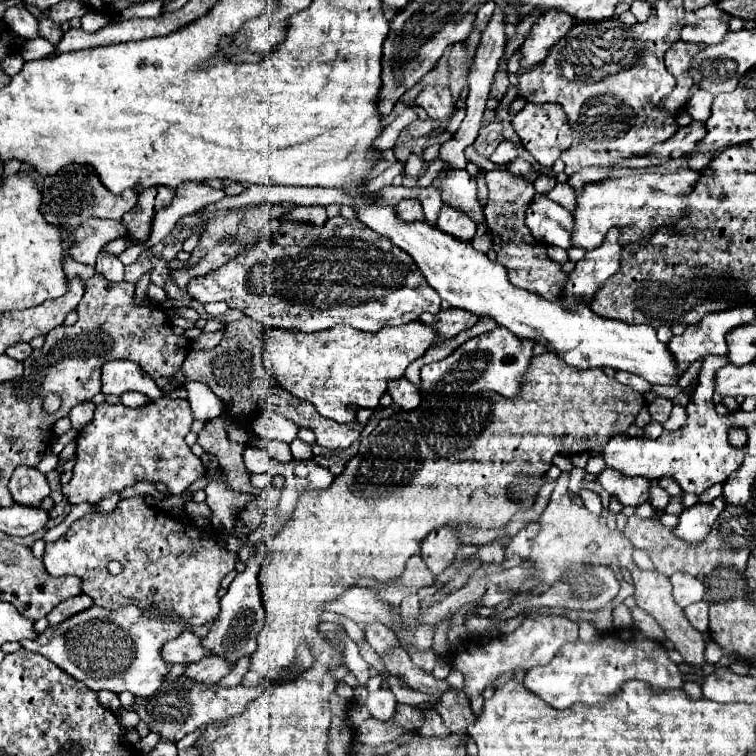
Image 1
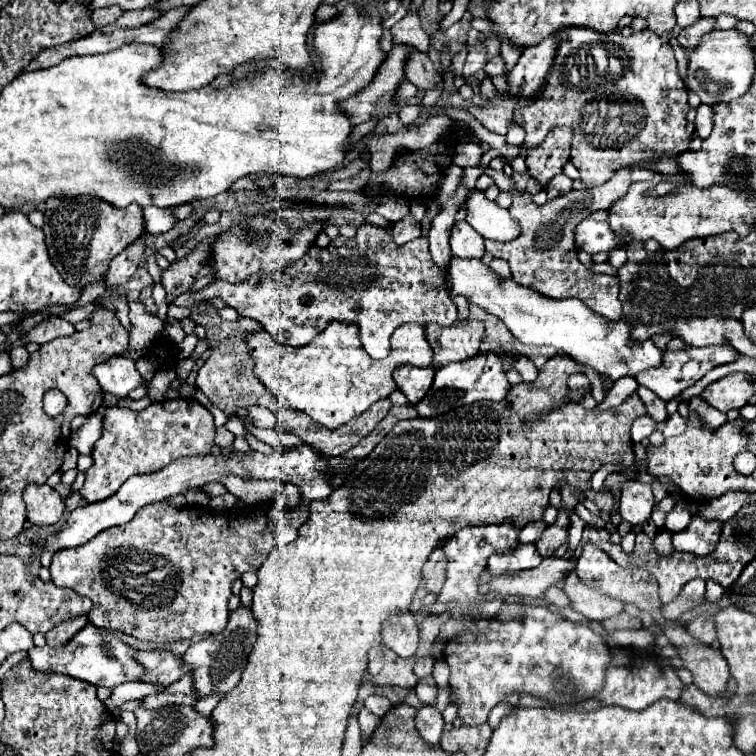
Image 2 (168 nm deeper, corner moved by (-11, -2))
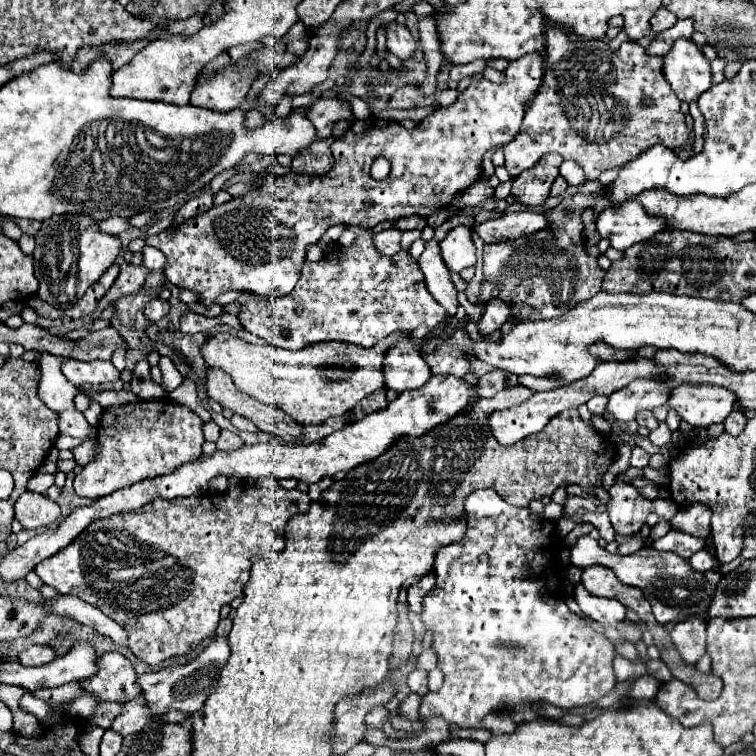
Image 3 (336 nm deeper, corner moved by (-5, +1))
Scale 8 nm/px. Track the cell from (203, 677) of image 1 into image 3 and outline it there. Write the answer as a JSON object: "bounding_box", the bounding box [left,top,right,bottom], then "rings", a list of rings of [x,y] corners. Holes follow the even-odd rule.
{"bounding_box":[110,697,152,737],"rings":[[[136,697],[128,705],[122,707],[122,711],[112,721],[110,729],[120,733],[122,737],[126,737],[126,735],[132,735],[132,733],[140,731],[148,721],[152,721],[152,715],[142,707],[142,699]]]}

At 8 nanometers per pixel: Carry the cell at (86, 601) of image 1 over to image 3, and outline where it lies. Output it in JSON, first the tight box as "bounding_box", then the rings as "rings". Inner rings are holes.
{"bounding_box":[18,645,56,667],"rings":[[[32,645],[18,655],[18,663],[26,667],[40,667],[40,665],[50,663],[54,657],[56,655],[50,645]]]}

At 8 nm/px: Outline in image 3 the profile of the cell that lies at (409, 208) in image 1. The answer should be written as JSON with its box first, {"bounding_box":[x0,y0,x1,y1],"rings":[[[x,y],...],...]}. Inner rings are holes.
{"bounding_box":[374,229,402,255],"rings":[[[386,229],[378,235],[374,235],[374,247],[382,255],[394,255],[400,251],[400,237],[402,237],[402,233],[398,229]]]}

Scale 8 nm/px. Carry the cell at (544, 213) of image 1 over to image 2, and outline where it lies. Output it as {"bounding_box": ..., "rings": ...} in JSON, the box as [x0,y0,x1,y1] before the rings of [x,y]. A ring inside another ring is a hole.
{"bounding_box":[574,218,622,254],"rings":[[[584,218],[576,230],[574,230],[574,244],[578,250],[584,250],[588,254],[594,252],[608,252],[610,248],[622,246],[622,242],[616,242],[612,238],[612,232],[608,230],[606,222],[596,222],[592,218]]]}

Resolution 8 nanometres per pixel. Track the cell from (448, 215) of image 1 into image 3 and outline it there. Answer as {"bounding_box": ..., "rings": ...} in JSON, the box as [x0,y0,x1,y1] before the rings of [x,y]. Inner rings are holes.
{"bounding_box":[440,225,476,273],"rings":[[[464,225],[452,229],[448,237],[440,243],[440,253],[452,273],[460,273],[462,269],[476,265],[476,247],[472,241],[472,231]]]}

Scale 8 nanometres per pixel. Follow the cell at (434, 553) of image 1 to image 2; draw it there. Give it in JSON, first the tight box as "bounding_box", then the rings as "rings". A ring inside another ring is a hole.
{"bounding_box":[422,552,446,592],"rings":[[[440,552],[438,558],[428,558],[428,562],[424,564],[422,576],[426,578],[426,588],[428,592],[440,592],[442,584],[446,582],[446,556]]]}

